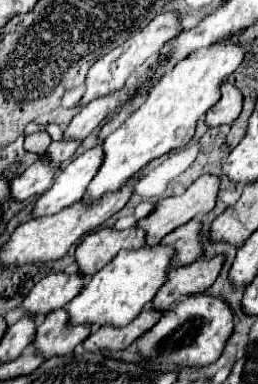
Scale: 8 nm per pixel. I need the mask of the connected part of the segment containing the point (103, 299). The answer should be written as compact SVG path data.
M142 246L138 250L124 250L120 252L110 264L106 264L102 270L98 270L92 280L80 290L78 296L74 296L66 304L68 322L72 326L76 324L90 324L94 328L98 326L114 326L122 328L124 324L130 324L146 304L154 298L158 288L166 280L166 268L172 258L174 250L166 246Z

